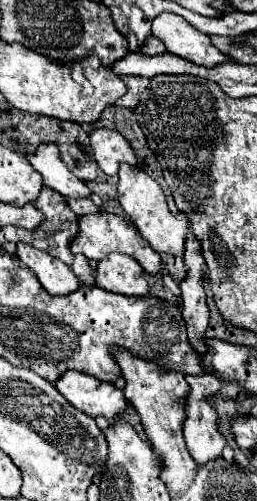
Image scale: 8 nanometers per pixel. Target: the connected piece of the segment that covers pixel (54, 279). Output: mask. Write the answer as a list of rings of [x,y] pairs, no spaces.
[[[17,244],[17,256],[39,278],[41,286],[53,296],[65,296],[79,288],[77,276],[65,262],[41,252],[29,244]]]

